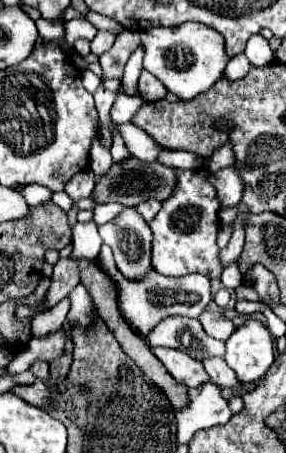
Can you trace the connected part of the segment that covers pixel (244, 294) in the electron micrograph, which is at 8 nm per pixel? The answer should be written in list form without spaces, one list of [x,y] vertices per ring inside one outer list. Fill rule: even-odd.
[[[239,286],[239,288],[235,288],[235,298],[237,298],[237,300],[261,302],[261,298],[259,298],[259,294],[253,290],[253,286]]]

